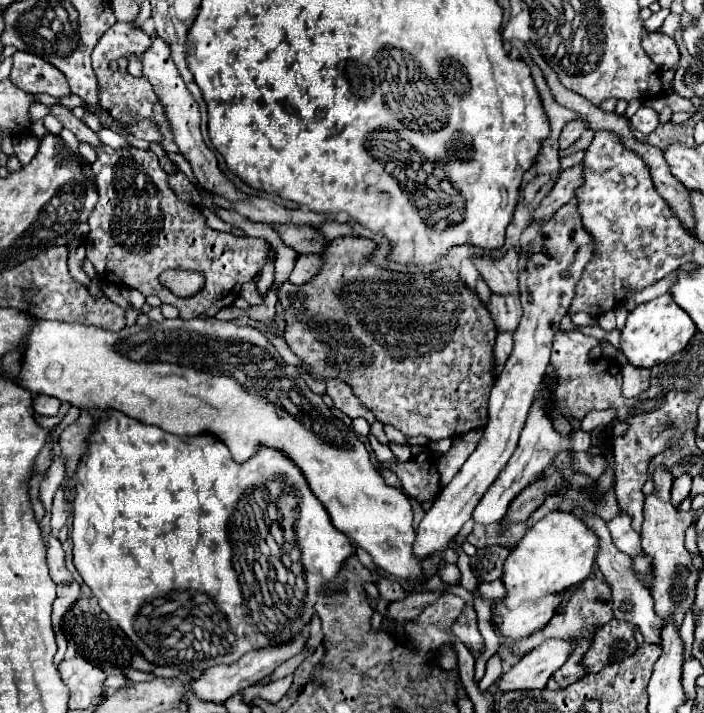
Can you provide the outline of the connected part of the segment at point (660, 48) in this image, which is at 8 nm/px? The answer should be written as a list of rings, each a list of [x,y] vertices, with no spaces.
[[[651,32],[649,36],[643,38],[641,46],[661,70],[669,70],[679,62],[679,50],[677,50],[675,38],[663,32]]]

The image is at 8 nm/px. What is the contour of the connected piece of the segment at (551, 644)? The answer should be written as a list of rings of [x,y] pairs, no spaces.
[[[547,640],[533,652],[525,654],[507,674],[501,676],[499,688],[507,690],[543,690],[549,676],[565,664],[569,656],[569,644],[565,640]]]

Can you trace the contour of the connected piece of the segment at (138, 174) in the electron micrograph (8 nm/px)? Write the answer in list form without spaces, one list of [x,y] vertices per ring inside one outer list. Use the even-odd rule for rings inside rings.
[[[105,144],[97,146],[97,160],[91,164],[95,182],[99,188],[99,202],[89,216],[89,234],[85,238],[87,260],[95,266],[99,280],[111,282],[117,286],[127,286],[139,290],[143,296],[155,294],[165,304],[173,304],[181,310],[183,320],[191,320],[197,316],[215,316],[221,308],[231,306],[239,298],[239,290],[245,282],[255,278],[265,264],[267,258],[267,242],[263,238],[251,236],[235,236],[229,232],[213,230],[205,224],[205,216],[193,204],[183,204],[175,198],[167,184],[167,174],[159,166],[159,158],[151,150],[141,148],[119,148],[113,150]],[[165,270],[191,270],[201,272],[205,276],[205,286],[191,300],[177,298],[167,286],[161,284],[159,276]]]

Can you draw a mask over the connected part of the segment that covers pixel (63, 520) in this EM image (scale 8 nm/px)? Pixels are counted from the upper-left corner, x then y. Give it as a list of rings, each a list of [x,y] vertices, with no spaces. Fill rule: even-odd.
[[[59,488],[55,492],[55,500],[53,500],[53,508],[51,508],[51,528],[53,528],[53,534],[57,534],[67,524],[67,516],[69,516],[69,508],[67,508],[67,502],[65,502],[65,494]]]

